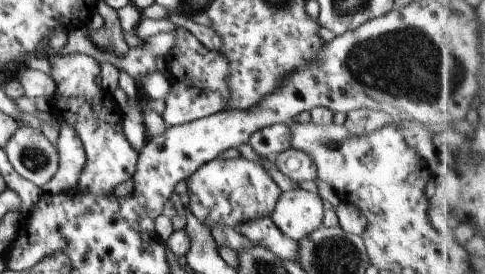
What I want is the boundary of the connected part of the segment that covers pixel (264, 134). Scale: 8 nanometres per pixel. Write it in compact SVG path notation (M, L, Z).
M281 123L256 131L250 136L249 143L257 154L274 162L279 153L291 147L290 139L292 133L288 129L288 123Z

